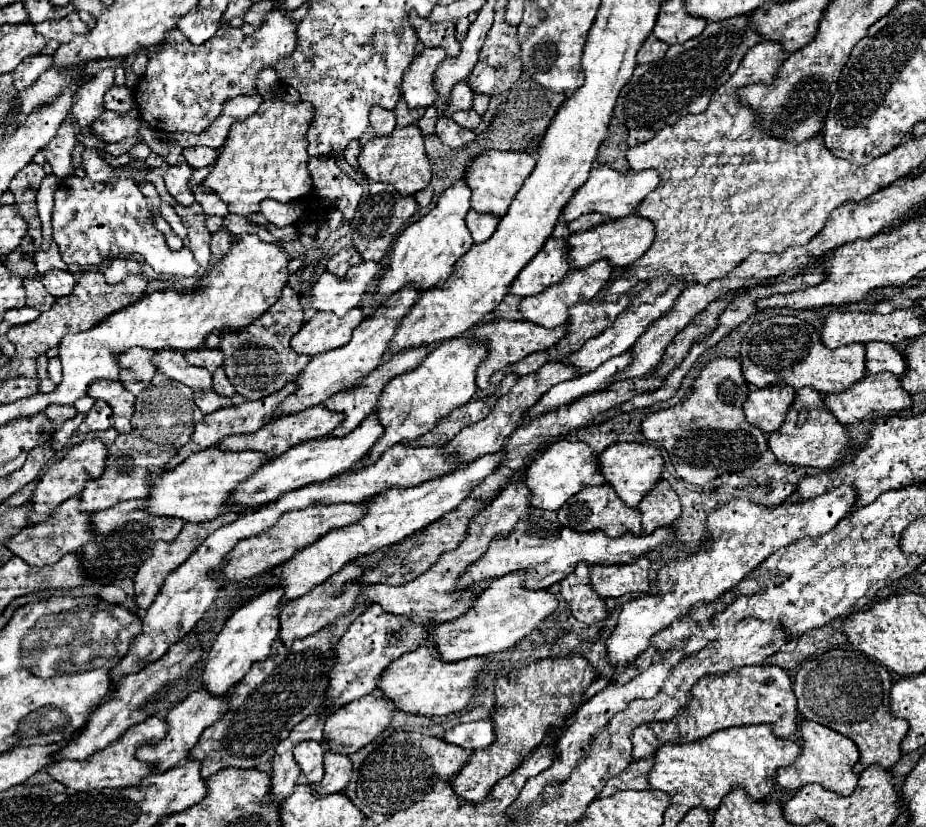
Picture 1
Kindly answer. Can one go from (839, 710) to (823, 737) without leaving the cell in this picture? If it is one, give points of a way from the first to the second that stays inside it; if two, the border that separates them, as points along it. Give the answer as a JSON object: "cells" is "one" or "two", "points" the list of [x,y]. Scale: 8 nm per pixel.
{"cells":"two","points":[[800,719],[813,721],[824,727],[829,727],[854,741],[860,752],[860,760],[854,765],[854,773],[859,776]]}

